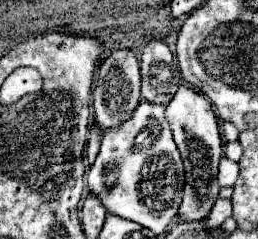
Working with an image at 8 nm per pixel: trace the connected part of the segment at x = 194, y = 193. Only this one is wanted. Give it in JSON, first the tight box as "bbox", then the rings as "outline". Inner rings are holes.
{"bbox":[167,84,223,220],"outline":[[[183,84],[175,92],[171,102],[167,104],[167,122],[173,130],[175,144],[185,164],[185,192],[183,192],[183,202],[179,208],[179,218],[181,220],[201,220],[209,216],[211,206],[215,204],[219,188],[221,188],[217,184],[217,166],[219,166],[219,158],[223,156],[223,142],[219,134],[217,116],[207,96]]]}

